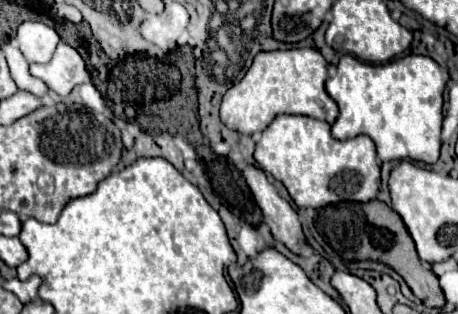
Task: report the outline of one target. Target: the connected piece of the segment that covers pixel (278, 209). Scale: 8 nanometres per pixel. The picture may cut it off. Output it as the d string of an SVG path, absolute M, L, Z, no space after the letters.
M248 166L244 170L244 178L254 194L256 204L264 214L264 222L272 230L272 236L282 242L290 252L302 254L306 238L298 220L298 212L284 198L278 196L276 188L268 182L262 170Z

